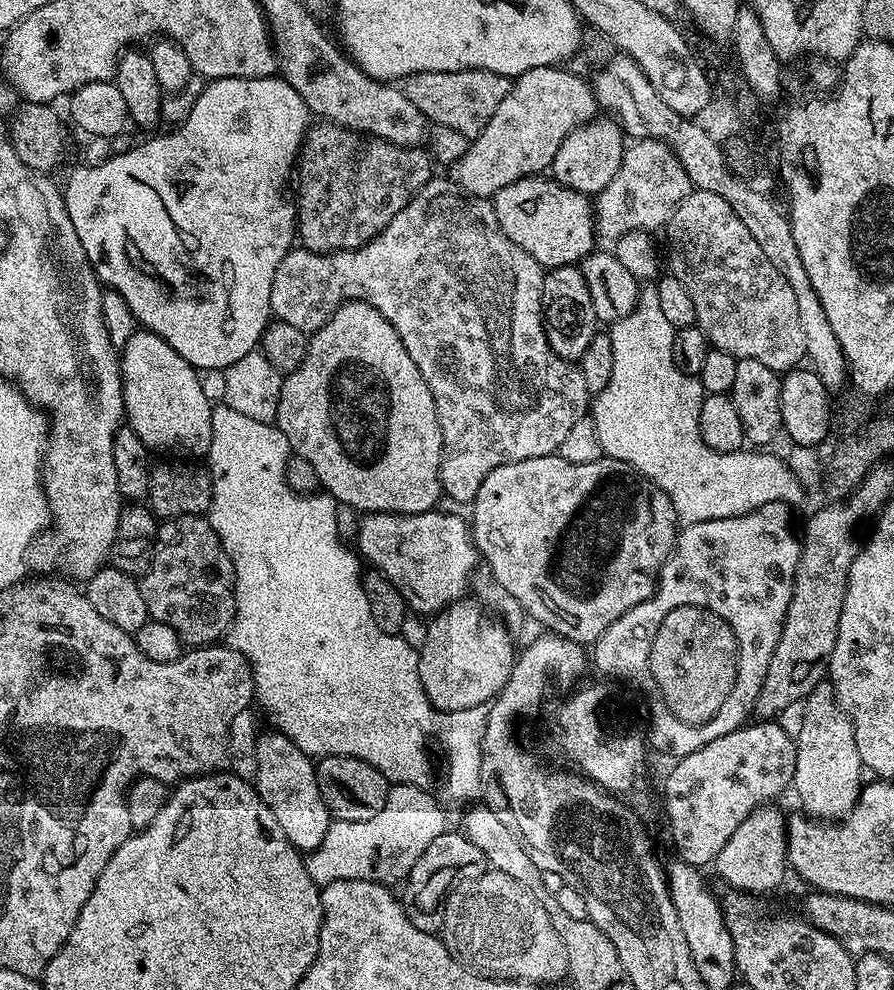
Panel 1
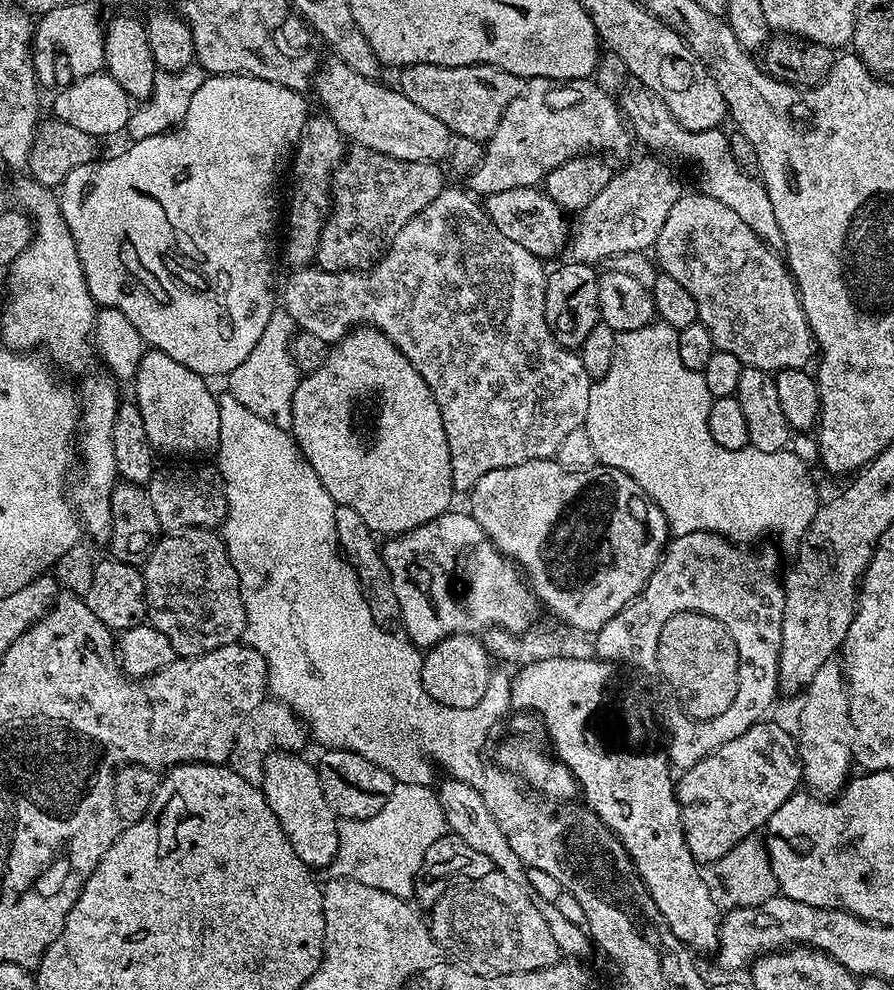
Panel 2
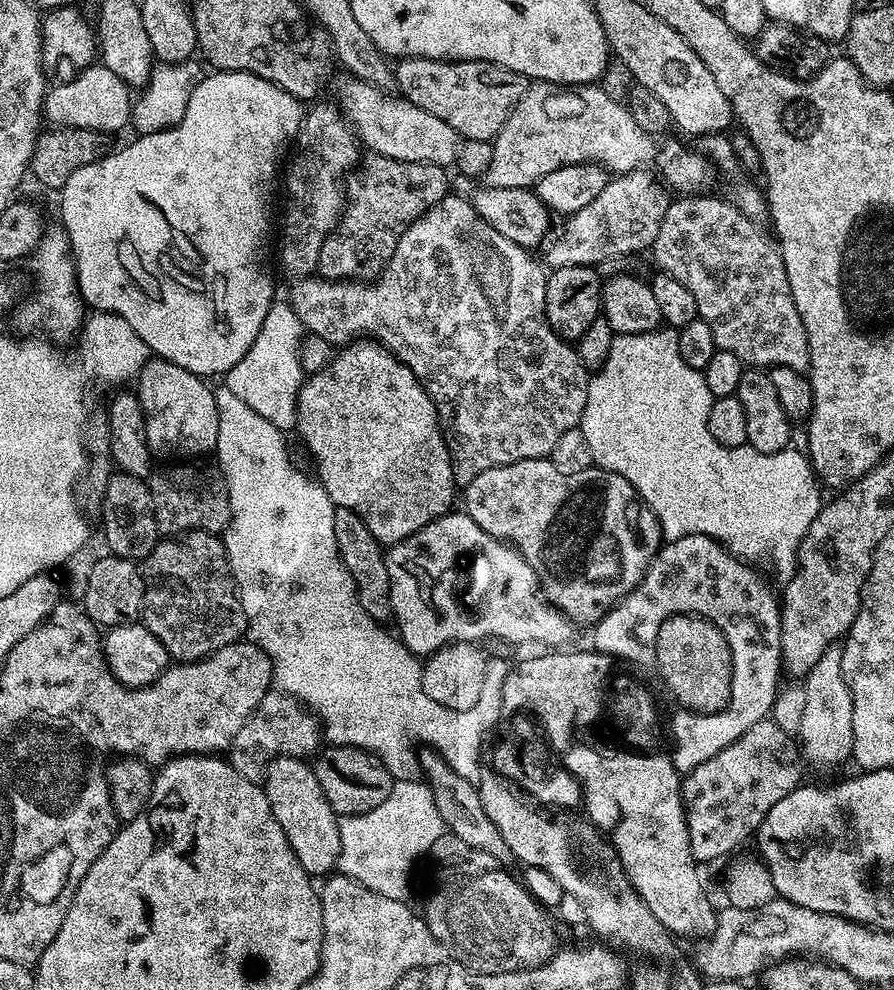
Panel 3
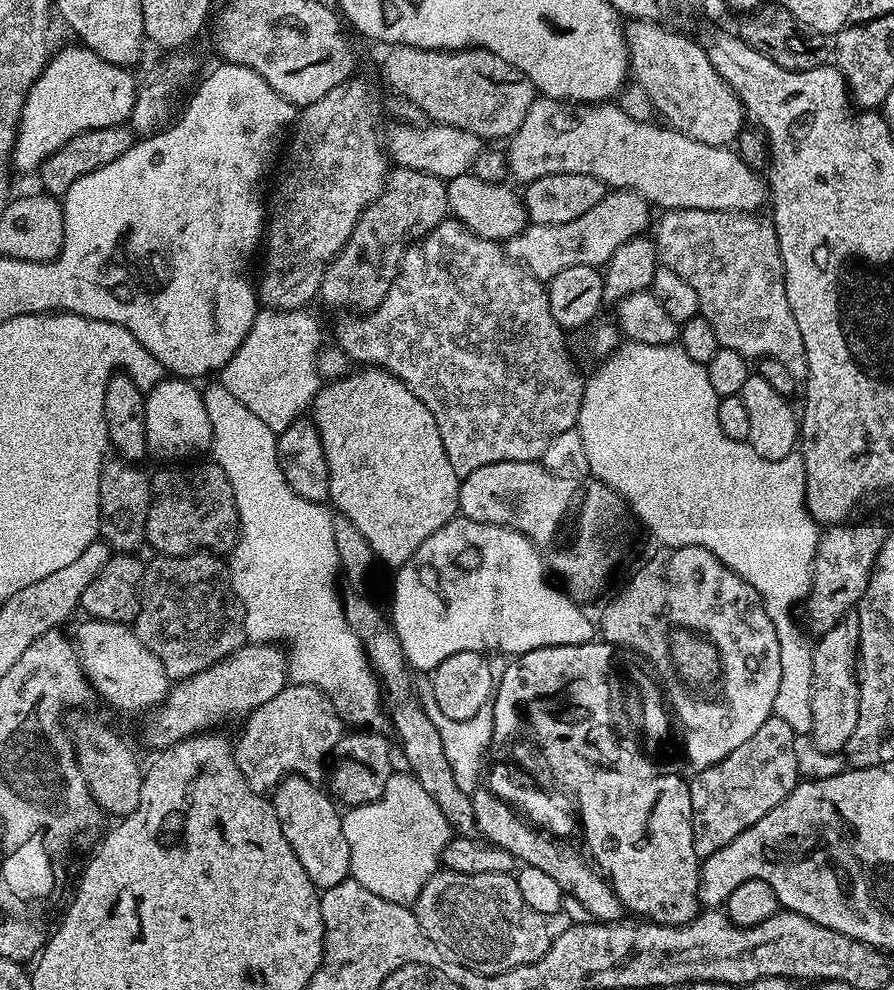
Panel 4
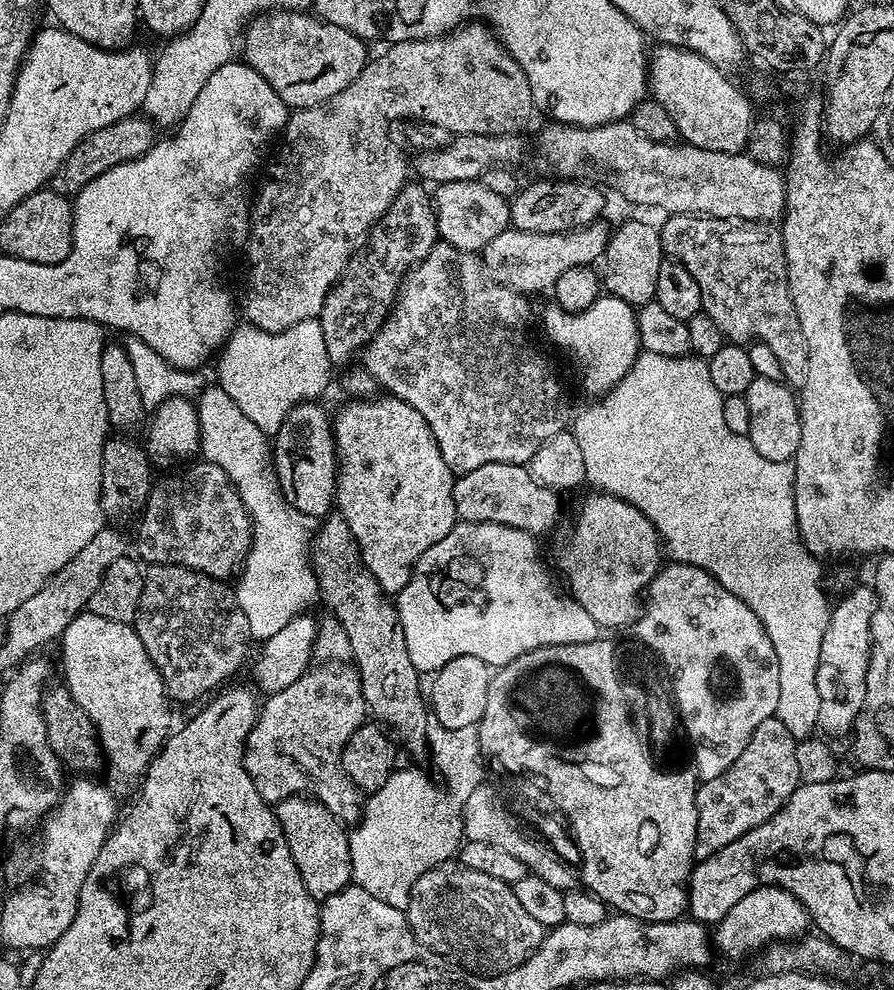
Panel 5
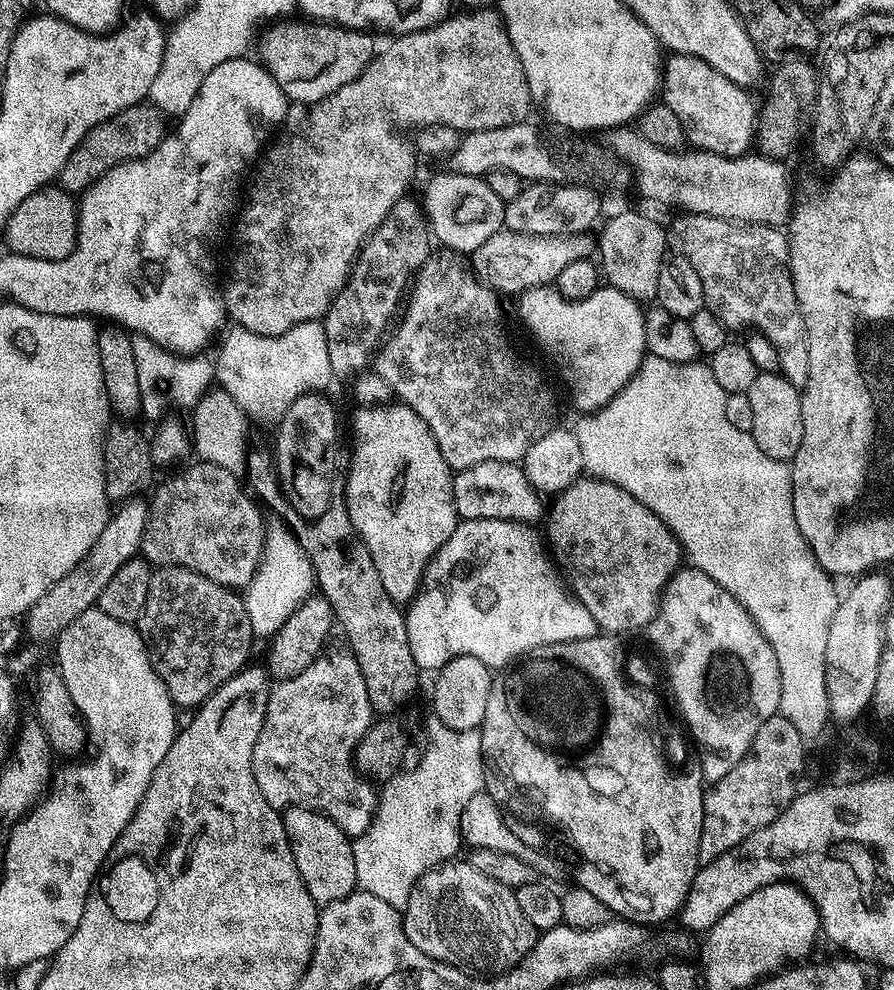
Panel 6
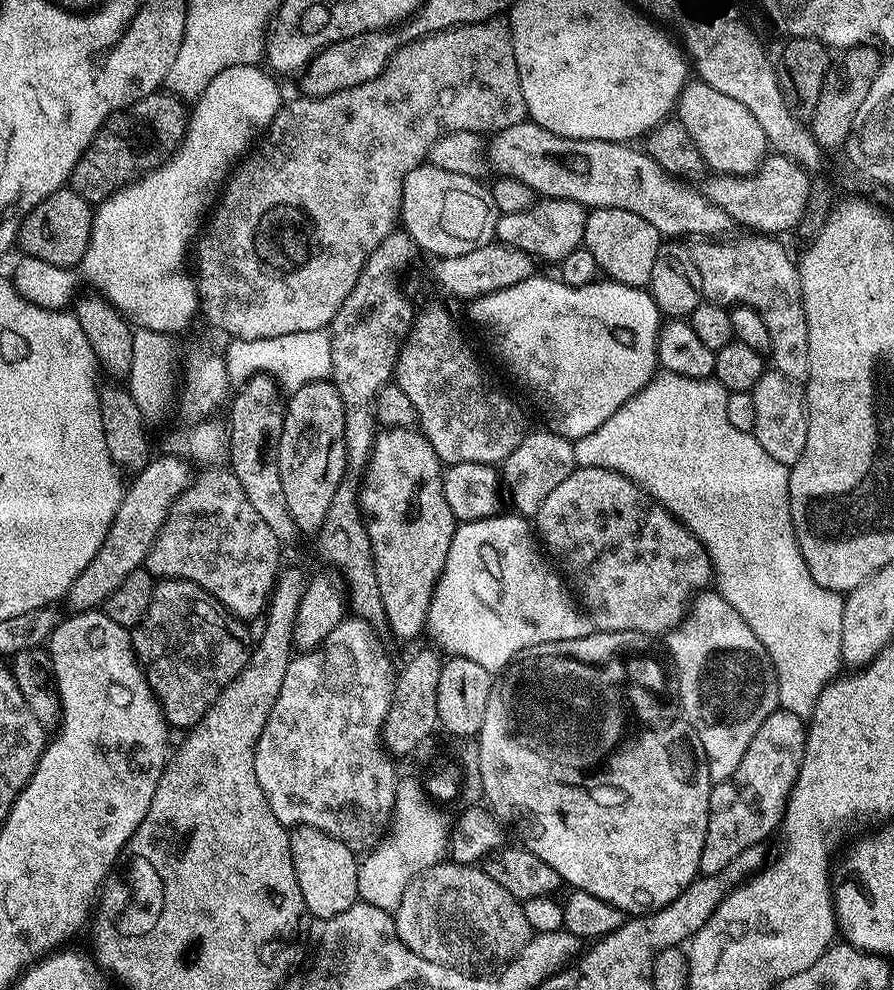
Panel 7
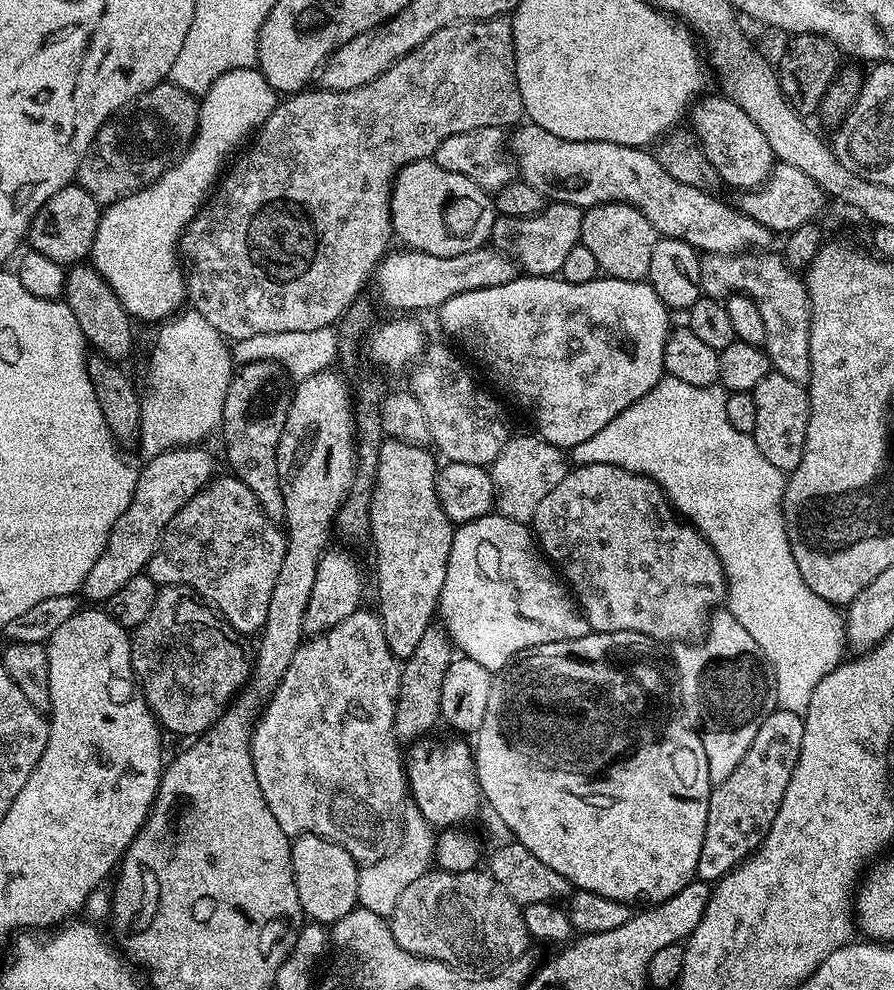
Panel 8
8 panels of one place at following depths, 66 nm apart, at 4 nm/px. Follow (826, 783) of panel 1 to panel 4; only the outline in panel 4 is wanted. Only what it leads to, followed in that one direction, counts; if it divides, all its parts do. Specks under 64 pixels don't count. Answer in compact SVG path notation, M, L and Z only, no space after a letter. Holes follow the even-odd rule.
M852 614L845 616L815 641L812 650L814 678L810 698L810 714L812 715L810 739L816 743L816 748L820 752L843 753L848 747L850 734L854 734L854 726L858 726L856 665L859 650L860 622Z

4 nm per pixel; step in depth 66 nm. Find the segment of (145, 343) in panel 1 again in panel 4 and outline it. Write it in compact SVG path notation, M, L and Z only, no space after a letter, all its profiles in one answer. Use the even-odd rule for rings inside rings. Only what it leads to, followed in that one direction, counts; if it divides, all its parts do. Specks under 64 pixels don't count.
M163 378L157 382L153 388L149 389L146 392L144 398L144 405L146 406L146 442L148 443L149 453L154 457L157 456L158 459L164 460L160 462L188 462L193 458L199 457L196 456L199 452L207 453L212 446L212 427L210 426L210 414L206 412L206 406L204 405L204 393L198 387L195 388L193 381L188 378Z

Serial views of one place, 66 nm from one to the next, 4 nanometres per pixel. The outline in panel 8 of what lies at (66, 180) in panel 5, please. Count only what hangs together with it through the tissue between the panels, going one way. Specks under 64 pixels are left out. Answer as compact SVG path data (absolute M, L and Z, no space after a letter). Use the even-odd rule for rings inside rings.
M165 82L146 90L98 130L78 166L75 183L104 206L148 187L184 155L196 136L199 117L197 97L178 85Z

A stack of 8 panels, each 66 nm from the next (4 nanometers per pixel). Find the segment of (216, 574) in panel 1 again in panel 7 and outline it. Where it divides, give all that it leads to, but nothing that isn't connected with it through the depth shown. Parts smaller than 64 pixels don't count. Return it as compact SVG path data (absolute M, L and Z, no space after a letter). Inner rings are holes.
M194 582L153 583L150 610L130 635L136 659L173 729L191 730L220 696L220 689L248 665L250 640L248 644L244 628L245 621L236 619L222 602Z

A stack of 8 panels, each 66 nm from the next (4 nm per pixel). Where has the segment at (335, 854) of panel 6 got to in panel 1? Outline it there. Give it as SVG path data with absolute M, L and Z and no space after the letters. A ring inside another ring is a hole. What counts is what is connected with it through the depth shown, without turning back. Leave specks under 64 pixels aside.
M279 730L265 731L256 741L256 792L270 806L270 814L282 826L282 834L302 854L309 854L322 846L326 838L330 813L318 790L316 764L292 739Z

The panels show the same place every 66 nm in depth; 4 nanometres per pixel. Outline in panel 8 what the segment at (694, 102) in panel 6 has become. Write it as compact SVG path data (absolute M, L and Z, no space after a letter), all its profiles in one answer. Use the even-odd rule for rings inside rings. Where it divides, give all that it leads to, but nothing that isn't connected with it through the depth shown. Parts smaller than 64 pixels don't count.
M723 94L708 95L701 95L690 108L690 128L696 139L704 145L706 158L710 158L725 185L730 184L735 190L761 187L774 167L774 157L770 142L766 142L766 134L754 126L750 114L746 114L742 106Z

